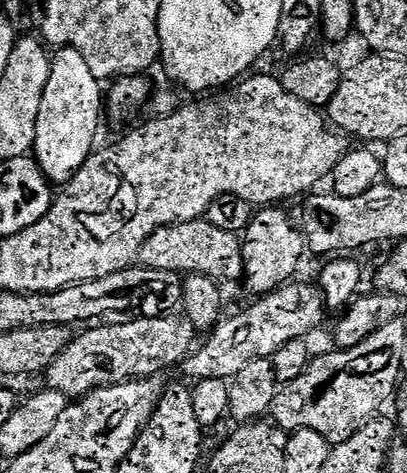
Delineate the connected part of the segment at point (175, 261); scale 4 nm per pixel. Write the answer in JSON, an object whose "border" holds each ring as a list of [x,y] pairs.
{"border":[[[206,219],[186,221],[157,230],[141,247],[137,261],[142,268],[153,271],[211,277],[220,283],[238,282],[243,276],[243,242],[236,234],[221,231],[221,227],[213,227]]]}

